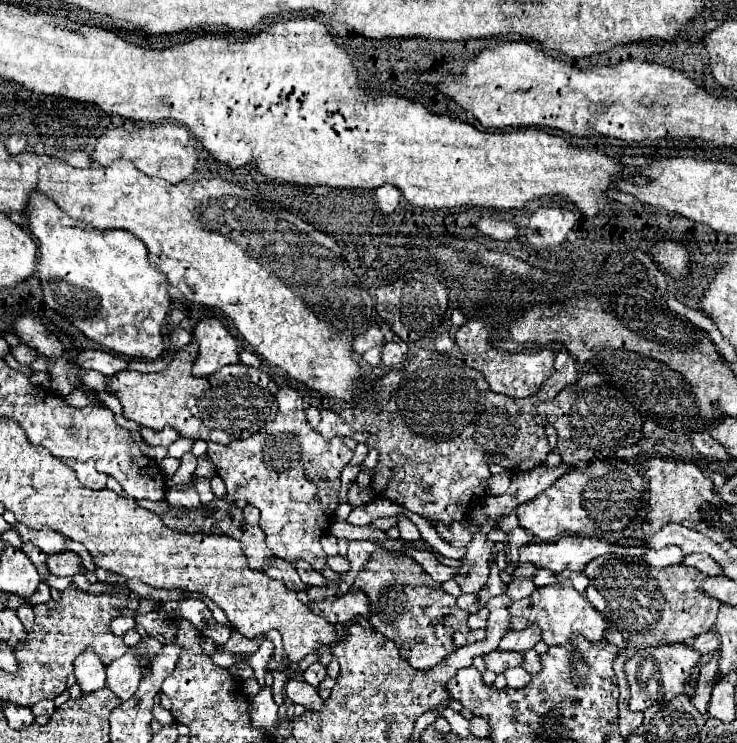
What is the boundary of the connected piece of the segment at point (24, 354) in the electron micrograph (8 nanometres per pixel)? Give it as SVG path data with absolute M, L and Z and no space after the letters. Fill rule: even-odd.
M16 343L14 347L10 347L10 354L18 363L26 366L32 365L32 361L36 359L36 355L32 355L32 349L26 347L24 343Z

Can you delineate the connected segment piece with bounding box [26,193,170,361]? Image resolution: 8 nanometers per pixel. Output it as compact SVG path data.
M32 193L28 199L28 227L32 235L38 239L38 263L34 275L42 283L44 301L62 317L66 317L72 325L76 325L88 339L98 341L102 347L136 359L156 359L166 341L160 335L160 327L166 323L170 297L168 297L168 281L146 255L146 247L134 235L122 229L100 231L90 227L84 221L76 221L68 217L50 197L44 193Z

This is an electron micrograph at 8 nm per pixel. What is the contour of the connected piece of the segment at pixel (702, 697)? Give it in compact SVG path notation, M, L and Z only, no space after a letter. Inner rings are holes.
M714 657L706 667L702 667L702 673L700 673L700 677L698 677L696 695L692 697L692 703L696 703L696 709L698 709L702 715L704 715L706 709L708 709L710 693L712 693L712 687L714 687L714 683L716 683L716 673L718 673L716 661L718 661L718 657Z

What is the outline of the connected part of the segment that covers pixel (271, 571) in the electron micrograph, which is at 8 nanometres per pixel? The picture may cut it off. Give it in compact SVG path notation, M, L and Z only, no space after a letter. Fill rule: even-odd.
M274 559L271 563L268 563L266 567L264 567L264 573L273 579L280 579L280 581L284 581L284 585L286 585L288 589L292 589L292 591L308 589L308 587L300 581L300 577L298 577L298 573L296 573L294 565L285 560Z

